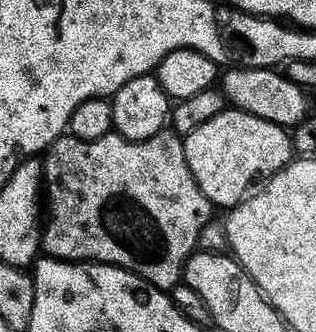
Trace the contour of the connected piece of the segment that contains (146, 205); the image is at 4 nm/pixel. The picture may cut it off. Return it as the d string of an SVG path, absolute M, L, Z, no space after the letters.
M114 132L101 136L97 140L77 140L73 135L64 133L58 138L56 142L52 142L47 147L45 153L42 155L41 161L43 164L43 190L45 191L45 217L41 222L41 250L48 258L60 258L62 262L104 262L107 266L119 266L122 270L132 270L139 278L144 278L145 281L151 283L152 286L156 286L158 290L165 290L168 292L174 291L175 285L180 285L183 277L183 264L187 261L187 258L195 253L198 247L198 237L201 236L202 226L213 218L213 207L210 200L201 192L201 188L197 188L197 180L193 180L193 172L189 172L189 164L185 160L185 148L183 147L183 138L178 133L160 132L155 134L149 140L125 140L120 134Z

